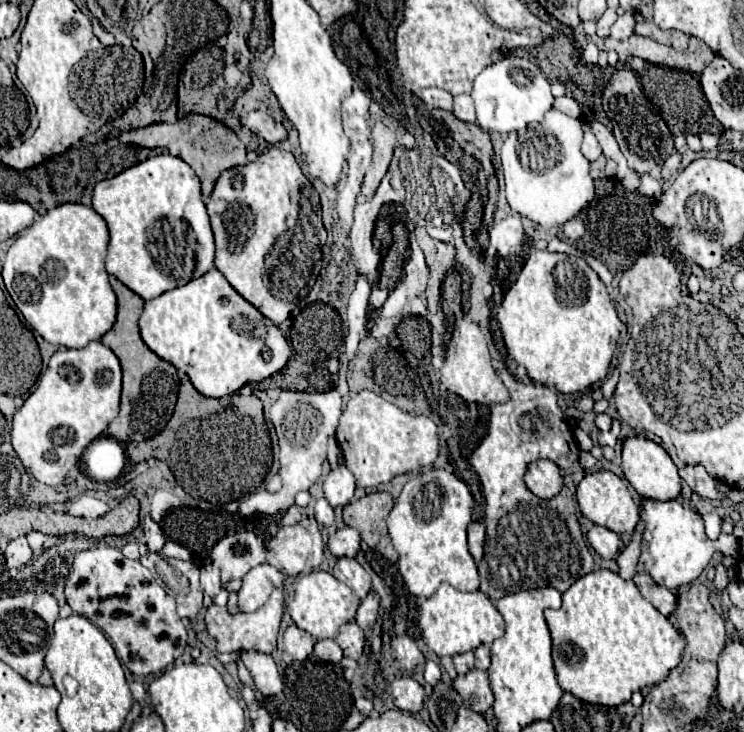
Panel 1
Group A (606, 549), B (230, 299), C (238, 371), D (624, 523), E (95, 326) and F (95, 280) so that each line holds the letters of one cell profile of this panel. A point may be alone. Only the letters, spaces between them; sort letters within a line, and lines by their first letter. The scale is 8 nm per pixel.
A
B C
D
E F

